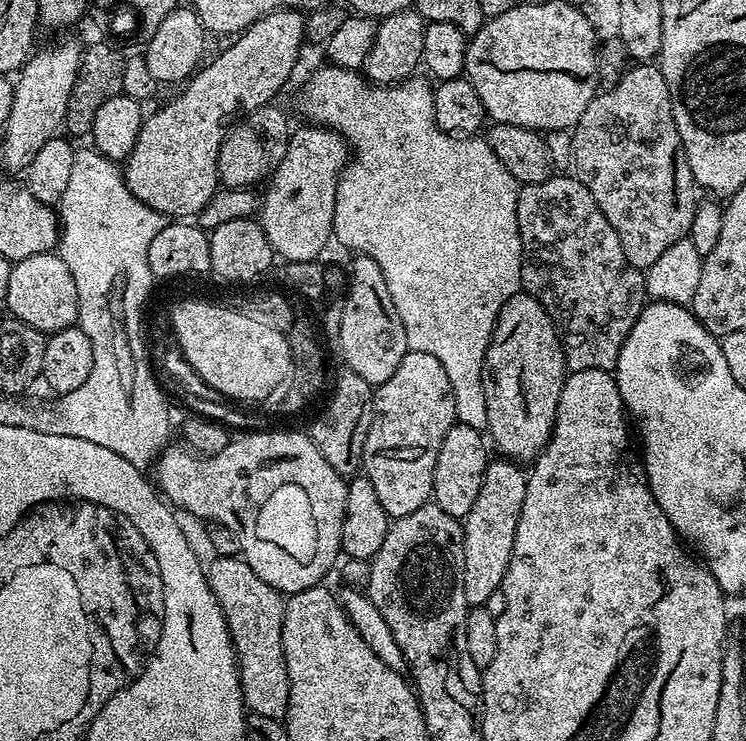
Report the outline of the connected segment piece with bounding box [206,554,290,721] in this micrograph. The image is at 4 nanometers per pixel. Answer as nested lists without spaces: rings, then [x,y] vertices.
[[[239,555],[219,556],[206,566],[208,585],[226,618],[228,633],[236,651],[236,664],[240,667],[240,693],[249,713],[283,721],[290,698],[290,678],[286,674],[286,658],[282,650],[282,622],[284,621],[285,597],[266,586],[254,570]]]

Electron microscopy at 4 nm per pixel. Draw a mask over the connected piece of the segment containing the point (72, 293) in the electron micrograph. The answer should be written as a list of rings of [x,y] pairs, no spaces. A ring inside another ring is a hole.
[[[55,251],[34,254],[13,263],[6,307],[12,311],[9,313],[15,319],[26,322],[26,326],[34,326],[34,330],[39,332],[51,334],[66,330],[80,319],[78,286],[74,286],[74,278],[66,262],[62,262],[62,258]]]

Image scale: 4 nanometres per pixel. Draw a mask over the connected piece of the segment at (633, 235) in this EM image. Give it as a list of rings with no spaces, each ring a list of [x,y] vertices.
[[[652,62],[637,63],[629,67],[614,87],[597,91],[590,106],[582,110],[582,118],[578,118],[570,136],[572,164],[576,167],[574,175],[584,183],[586,190],[590,190],[590,194],[594,194],[598,210],[602,210],[602,214],[606,214],[606,222],[614,226],[614,234],[618,234],[618,242],[622,242],[626,262],[641,270],[654,266],[658,257],[674,246],[674,242],[687,237],[698,203],[696,179],[688,165],[678,126],[674,126],[670,90],[659,67]]]

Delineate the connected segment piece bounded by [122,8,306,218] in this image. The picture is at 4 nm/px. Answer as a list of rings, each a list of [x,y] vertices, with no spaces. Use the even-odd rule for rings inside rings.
[[[279,8],[276,12],[267,12],[233,40],[236,41],[229,48],[222,49],[212,61],[209,59],[177,91],[181,92],[173,100],[166,101],[153,116],[152,113],[145,115],[138,142],[134,142],[134,150],[123,165],[122,175],[134,198],[155,212],[161,212],[165,218],[199,217],[206,202],[210,202],[212,195],[217,192],[220,184],[218,154],[224,136],[237,120],[277,99],[275,96],[283,90],[284,83],[291,78],[292,71],[296,68],[300,47],[305,47],[306,44],[304,16],[295,8]]]

